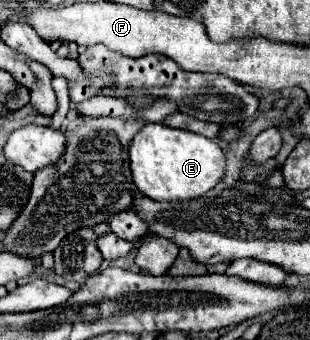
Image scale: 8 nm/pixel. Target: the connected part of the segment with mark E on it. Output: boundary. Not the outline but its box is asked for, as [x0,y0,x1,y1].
[130,124,224,200]

